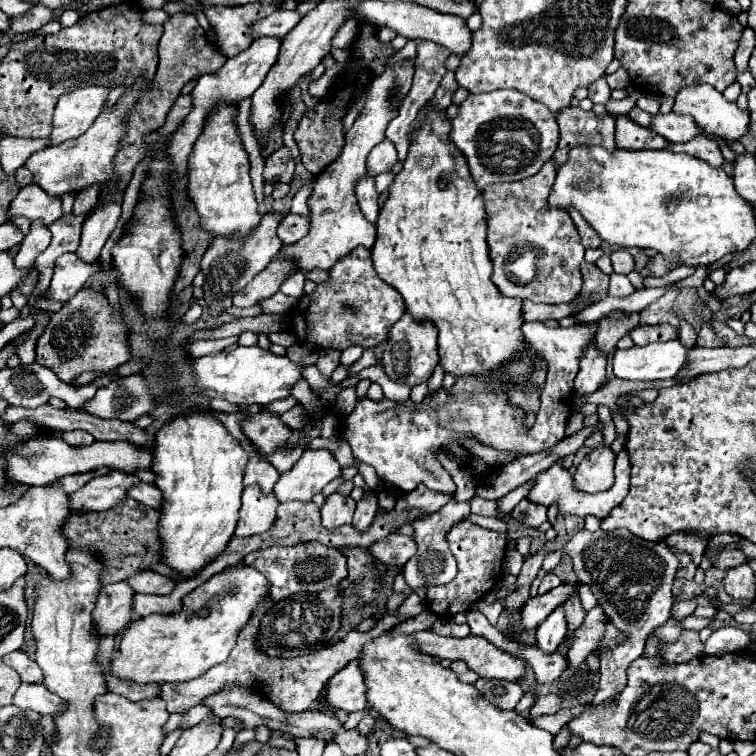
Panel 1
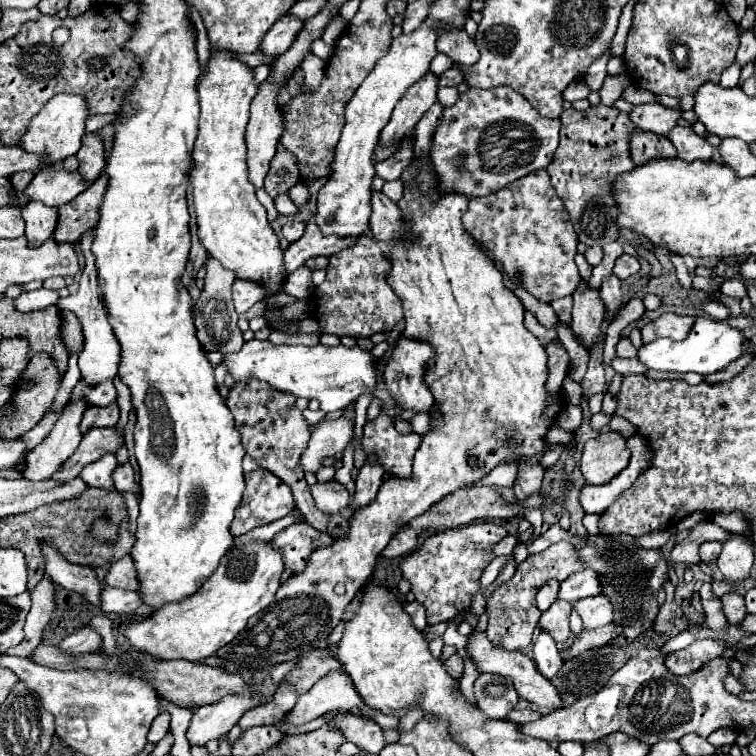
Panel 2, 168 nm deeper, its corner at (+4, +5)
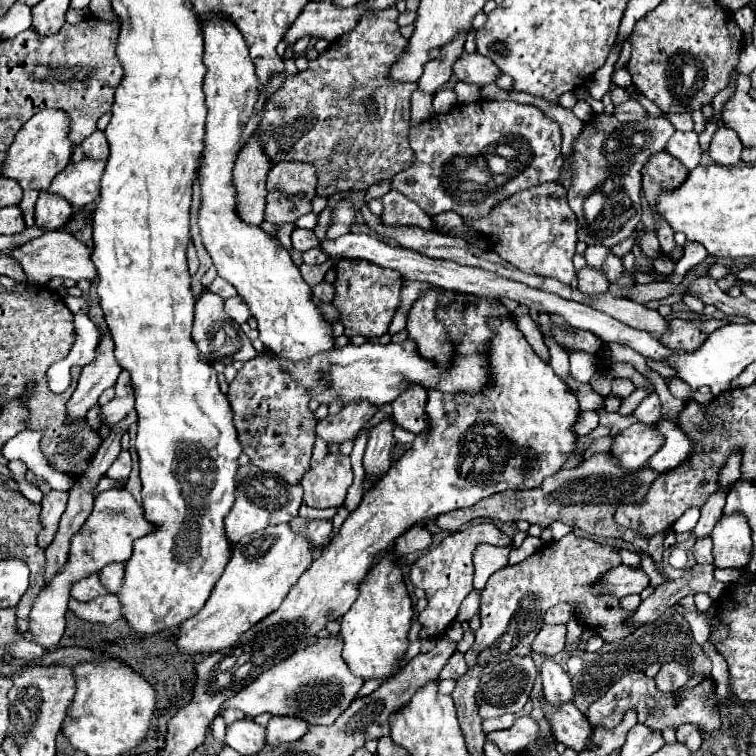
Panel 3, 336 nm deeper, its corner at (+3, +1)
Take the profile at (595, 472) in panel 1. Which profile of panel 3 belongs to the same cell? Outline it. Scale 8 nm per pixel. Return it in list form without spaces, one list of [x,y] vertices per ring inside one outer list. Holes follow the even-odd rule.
[[[634,423],[632,427],[620,431],[614,437],[614,443],[610,447],[610,455],[618,459],[620,467],[634,471],[638,467],[644,467],[646,459],[654,455],[660,447],[660,435],[656,435],[654,425],[640,425]]]

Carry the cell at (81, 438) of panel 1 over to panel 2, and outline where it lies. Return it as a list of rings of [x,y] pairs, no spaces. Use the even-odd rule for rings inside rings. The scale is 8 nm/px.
[[[111,403],[107,407],[89,407],[81,421],[81,433],[91,427],[113,427],[119,421],[119,405]]]

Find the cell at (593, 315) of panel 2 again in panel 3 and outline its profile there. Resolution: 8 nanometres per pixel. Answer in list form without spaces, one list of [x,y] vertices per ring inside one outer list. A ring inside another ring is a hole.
[[[584,267],[578,271],[578,289],[584,295],[600,295],[606,293],[610,287],[610,283],[604,279],[604,273],[592,267]]]

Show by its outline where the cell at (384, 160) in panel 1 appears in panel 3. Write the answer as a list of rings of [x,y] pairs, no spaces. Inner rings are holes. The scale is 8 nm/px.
[[[456,39],[452,43],[448,43],[448,47],[440,49],[440,57],[432,59],[424,65],[424,73],[418,81],[418,91],[422,93],[434,93],[440,87],[444,87],[444,83],[450,79],[452,75],[452,63],[454,59],[458,59],[458,55],[464,51],[464,39]]]

